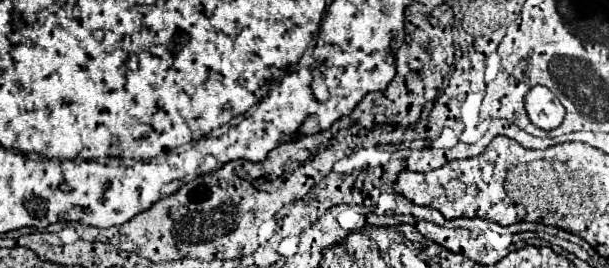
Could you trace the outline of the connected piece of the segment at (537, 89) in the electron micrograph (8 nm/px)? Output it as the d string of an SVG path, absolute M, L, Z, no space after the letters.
M535 85L525 97L525 109L535 127L551 131L563 123L565 107L561 101L543 85Z

